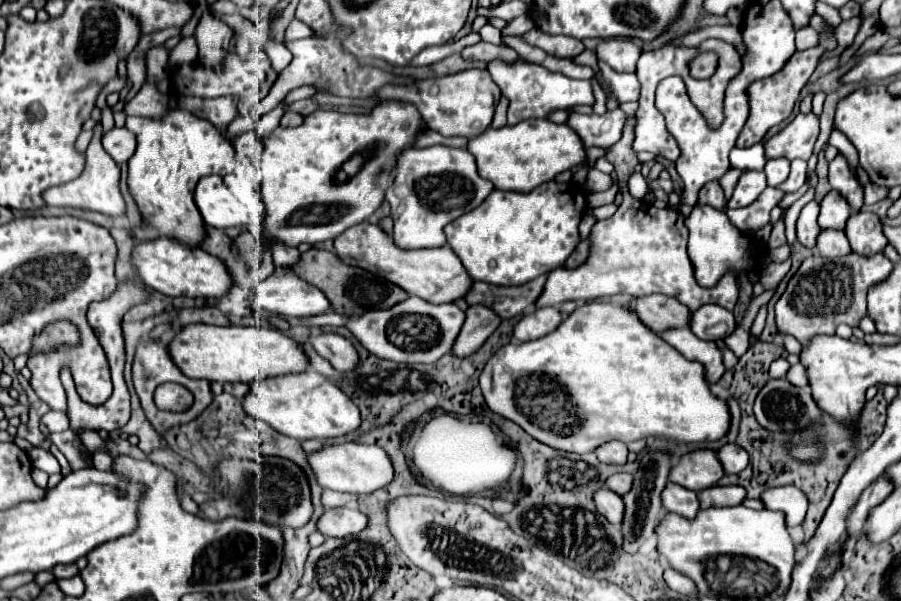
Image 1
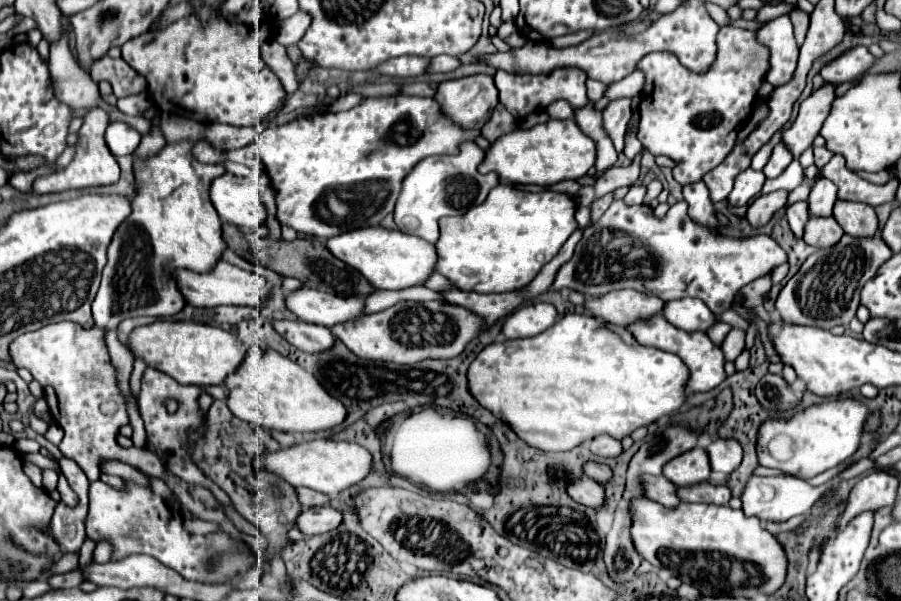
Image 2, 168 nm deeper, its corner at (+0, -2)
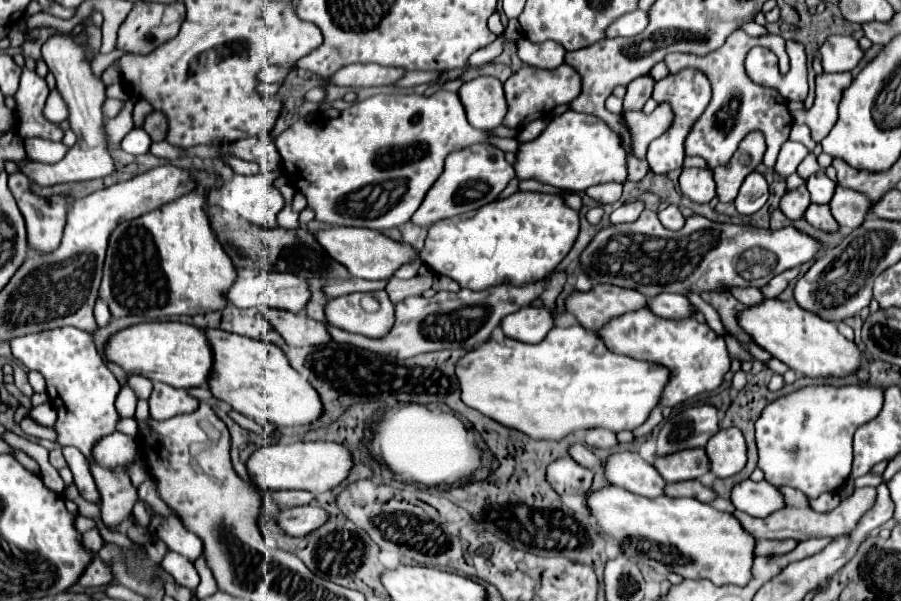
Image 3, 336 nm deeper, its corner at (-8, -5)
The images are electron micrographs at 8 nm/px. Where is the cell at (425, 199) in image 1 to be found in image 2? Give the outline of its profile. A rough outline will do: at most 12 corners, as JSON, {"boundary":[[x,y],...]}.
{"boundary":[[484,151],[422,159],[402,181],[394,221],[436,243],[438,221],[482,205],[498,175]]}

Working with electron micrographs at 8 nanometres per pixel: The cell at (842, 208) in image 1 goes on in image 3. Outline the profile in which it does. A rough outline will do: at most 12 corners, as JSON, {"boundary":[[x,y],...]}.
{"boundary":[[818,170],[806,180],[812,202],[828,204],[836,184]]}

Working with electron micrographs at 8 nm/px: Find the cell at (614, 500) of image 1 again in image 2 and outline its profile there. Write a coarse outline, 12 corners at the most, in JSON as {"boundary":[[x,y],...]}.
{"boundary":[[590,477],[570,481],[574,501],[598,509],[606,505],[606,493]]}

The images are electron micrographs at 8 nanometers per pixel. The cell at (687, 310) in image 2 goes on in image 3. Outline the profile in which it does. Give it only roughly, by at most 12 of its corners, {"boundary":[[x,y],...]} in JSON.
{"boundary":[[668,292],[650,298],[648,308],[662,318],[688,318],[694,306]]}

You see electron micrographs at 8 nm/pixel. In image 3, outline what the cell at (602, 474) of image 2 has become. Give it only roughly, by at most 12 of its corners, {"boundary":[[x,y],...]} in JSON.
{"boundary":[[570,446],[570,458],[596,470],[600,460],[584,446]]}

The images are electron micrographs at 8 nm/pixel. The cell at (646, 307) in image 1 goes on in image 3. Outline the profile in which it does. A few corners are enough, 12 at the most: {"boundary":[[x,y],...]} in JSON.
{"boundary":[[612,284],[574,290],[566,312],[590,332],[646,306],[646,296]]}

